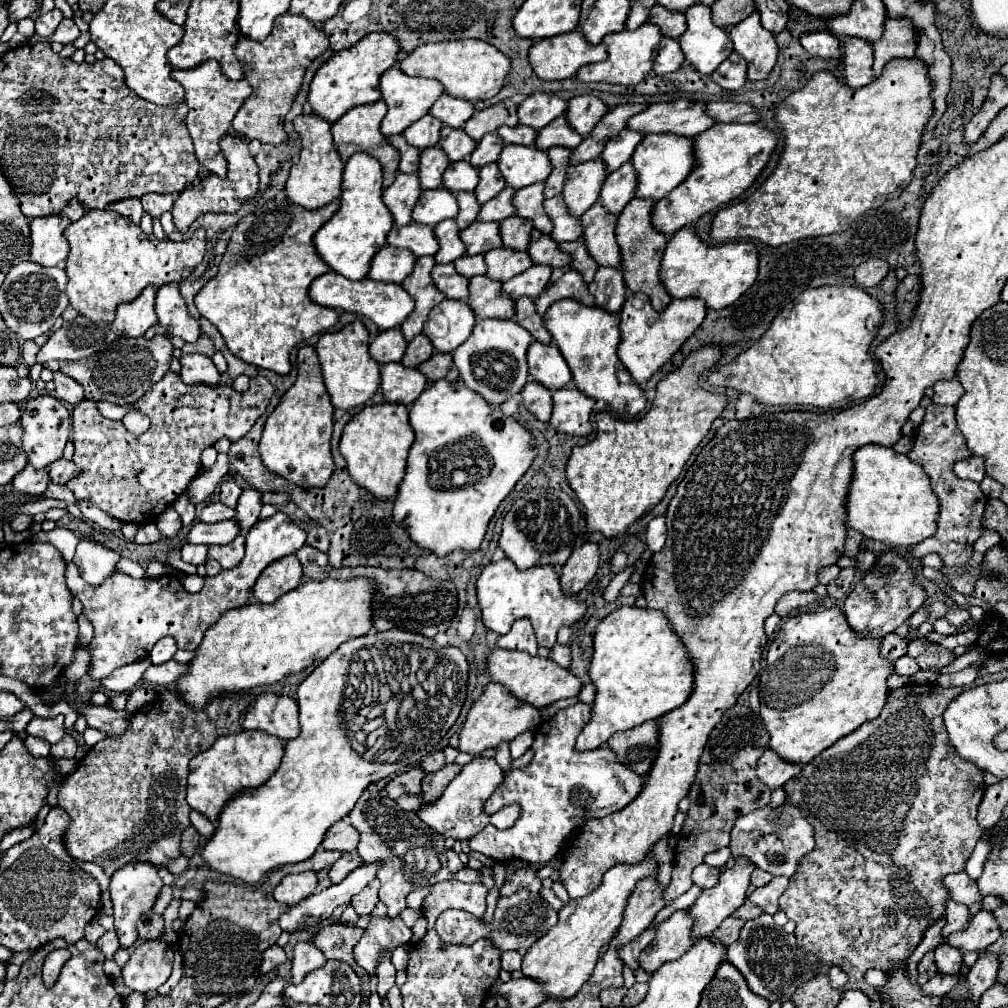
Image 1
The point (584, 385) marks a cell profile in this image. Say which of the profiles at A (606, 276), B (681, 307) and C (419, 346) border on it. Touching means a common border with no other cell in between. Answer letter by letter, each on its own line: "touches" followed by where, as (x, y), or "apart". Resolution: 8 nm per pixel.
A: touches (605, 309)
B: touches (620, 358)
C: apart

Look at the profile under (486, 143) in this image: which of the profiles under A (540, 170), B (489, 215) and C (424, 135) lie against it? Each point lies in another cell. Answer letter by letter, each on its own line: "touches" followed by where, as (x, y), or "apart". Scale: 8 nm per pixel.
A: touches (500, 153)
B: apart
C: apart

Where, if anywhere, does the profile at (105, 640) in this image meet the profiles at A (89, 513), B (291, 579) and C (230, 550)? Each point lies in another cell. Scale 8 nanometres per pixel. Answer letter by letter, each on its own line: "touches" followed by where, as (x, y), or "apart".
A: apart
B: touches (266, 566)
C: touches (242, 558)

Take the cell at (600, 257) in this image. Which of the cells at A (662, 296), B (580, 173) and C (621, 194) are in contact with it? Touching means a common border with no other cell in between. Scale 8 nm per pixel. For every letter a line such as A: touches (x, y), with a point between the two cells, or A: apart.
A: touches (617, 241)
B: touches (588, 208)
C: touches (606, 208)

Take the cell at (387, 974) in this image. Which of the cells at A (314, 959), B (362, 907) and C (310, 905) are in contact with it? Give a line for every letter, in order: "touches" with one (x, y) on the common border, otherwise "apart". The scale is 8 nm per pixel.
A: apart
B: apart
C: apart

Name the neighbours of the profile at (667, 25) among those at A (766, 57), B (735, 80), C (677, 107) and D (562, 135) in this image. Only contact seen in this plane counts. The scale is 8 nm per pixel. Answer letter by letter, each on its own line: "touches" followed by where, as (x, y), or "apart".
A: apart
B: apart
C: apart
D: apart

